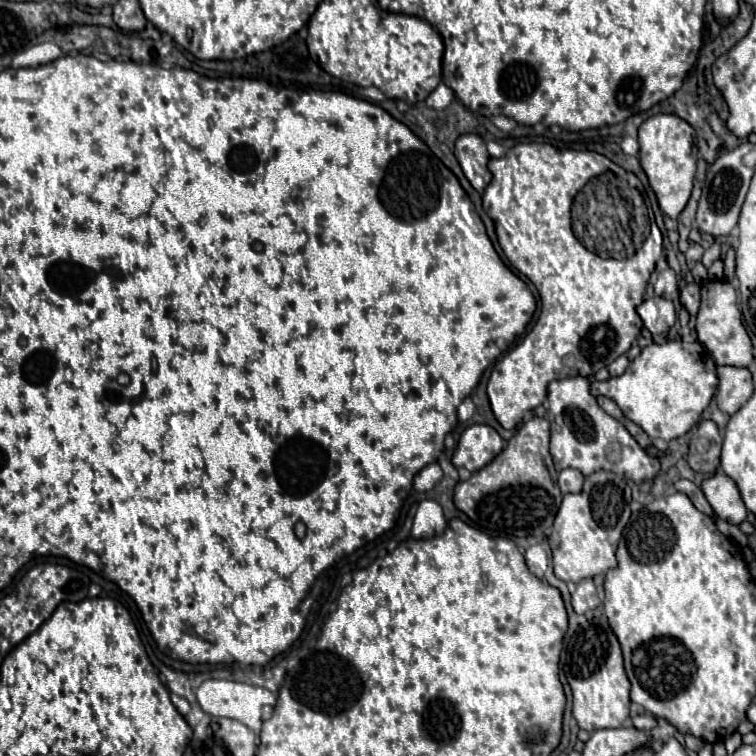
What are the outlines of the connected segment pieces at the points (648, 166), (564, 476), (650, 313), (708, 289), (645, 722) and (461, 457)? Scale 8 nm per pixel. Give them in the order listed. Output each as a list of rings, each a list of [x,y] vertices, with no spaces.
[[[653,115],[639,127],[639,153],[641,167],[649,179],[651,189],[657,195],[659,207],[671,219],[677,219],[685,209],[697,171],[697,157],[693,153],[696,132],[687,121],[677,115]]]
[[[563,469],[559,473],[559,487],[561,487],[561,493],[577,493],[581,491],[581,485],[583,485],[583,473],[577,471],[577,469]]]
[[[651,297],[645,299],[639,307],[637,307],[639,317],[643,319],[645,327],[655,335],[655,333],[665,333],[673,327],[673,323],[677,321],[675,315],[675,307],[669,299],[665,297]]]
[[[705,281],[701,285],[701,309],[697,315],[697,337],[701,345],[711,353],[717,365],[751,367],[753,347],[751,339],[741,323],[741,313],[735,305],[735,289],[727,281]]]
[[[651,714],[637,716],[632,719],[633,726],[642,731],[650,731],[657,726],[656,718]]]
[[[471,425],[463,431],[453,453],[453,465],[477,471],[485,467],[503,449],[503,439],[489,425]]]

